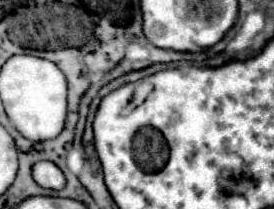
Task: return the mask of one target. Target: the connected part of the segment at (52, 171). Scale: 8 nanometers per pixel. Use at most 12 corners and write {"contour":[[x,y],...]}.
{"contour":[[46,160],[32,166],[32,176],[42,188],[62,190],[62,170]]}

